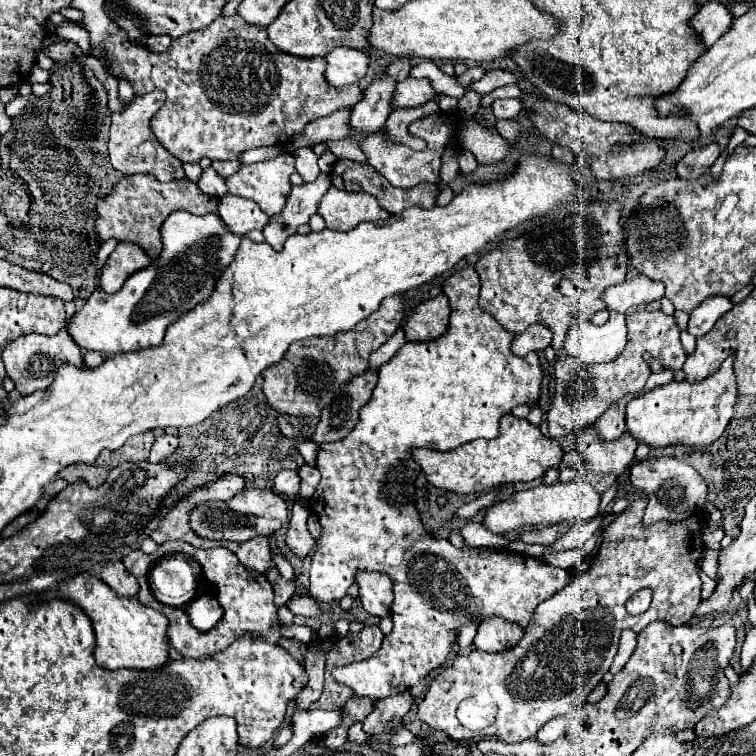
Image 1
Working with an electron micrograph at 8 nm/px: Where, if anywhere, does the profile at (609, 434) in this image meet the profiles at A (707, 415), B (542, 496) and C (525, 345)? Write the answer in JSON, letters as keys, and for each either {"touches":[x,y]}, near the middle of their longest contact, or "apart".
{"A":{"touches":[626,413]},"B":"apart","C":"apart"}

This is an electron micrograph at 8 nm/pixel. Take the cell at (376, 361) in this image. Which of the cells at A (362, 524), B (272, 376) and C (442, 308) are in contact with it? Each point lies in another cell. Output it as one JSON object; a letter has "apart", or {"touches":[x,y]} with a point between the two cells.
{"A":{"touches":[394,355]},"B":{"touches":[380,345]},"C":{"touches":[404,333]}}

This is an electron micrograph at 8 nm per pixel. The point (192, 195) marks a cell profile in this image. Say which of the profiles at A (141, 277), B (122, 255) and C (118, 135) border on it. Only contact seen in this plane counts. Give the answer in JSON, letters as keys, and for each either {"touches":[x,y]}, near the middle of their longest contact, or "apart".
{"A":{"touches":[166,219]},"B":{"touches":[139,245]},"C":{"touches":[154,177]}}

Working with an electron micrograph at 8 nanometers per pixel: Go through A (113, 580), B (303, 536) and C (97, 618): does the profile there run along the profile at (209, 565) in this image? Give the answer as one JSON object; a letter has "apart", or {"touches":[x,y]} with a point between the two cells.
{"A":{"touches":[132,576]},"B":"apart","C":{"touches":[156,611]}}

